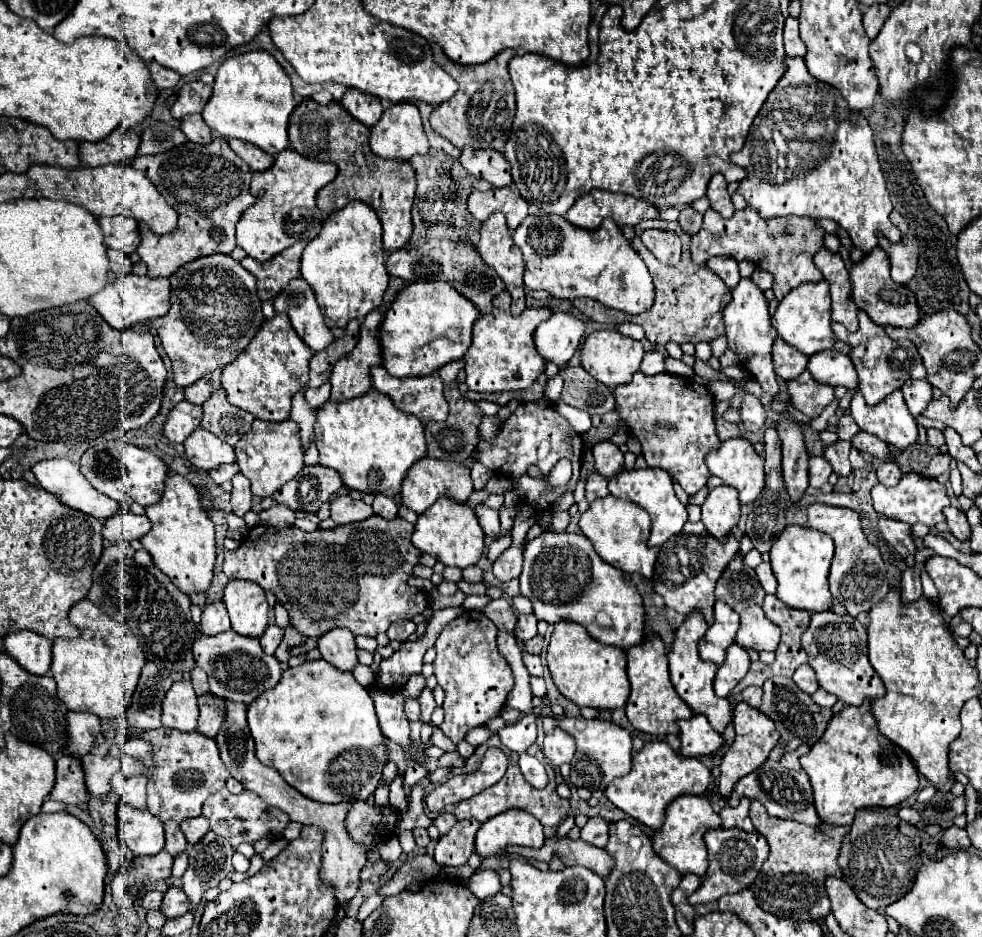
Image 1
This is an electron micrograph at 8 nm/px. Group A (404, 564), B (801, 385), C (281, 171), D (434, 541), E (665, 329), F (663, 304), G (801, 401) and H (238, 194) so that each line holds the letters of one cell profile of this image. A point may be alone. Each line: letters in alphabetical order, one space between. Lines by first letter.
A
B G
C
D
E F
H

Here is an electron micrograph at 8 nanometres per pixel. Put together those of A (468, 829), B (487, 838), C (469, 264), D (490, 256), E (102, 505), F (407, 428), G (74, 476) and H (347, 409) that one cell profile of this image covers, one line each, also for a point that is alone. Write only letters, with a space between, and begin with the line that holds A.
A
B
C
D
E G
F H

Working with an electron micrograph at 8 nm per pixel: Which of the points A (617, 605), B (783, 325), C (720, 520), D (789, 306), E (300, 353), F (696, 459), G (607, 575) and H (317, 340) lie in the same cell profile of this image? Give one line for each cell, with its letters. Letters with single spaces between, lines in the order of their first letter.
A G
B D
C
E
F
H

